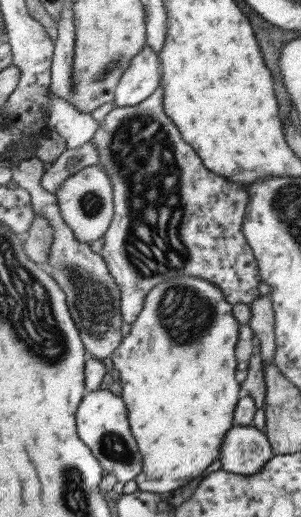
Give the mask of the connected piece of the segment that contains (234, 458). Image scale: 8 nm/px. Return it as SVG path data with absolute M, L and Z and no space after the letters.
M235 424L223 442L220 459L223 470L243 476L263 472L275 456L271 441L268 434L258 428Z

